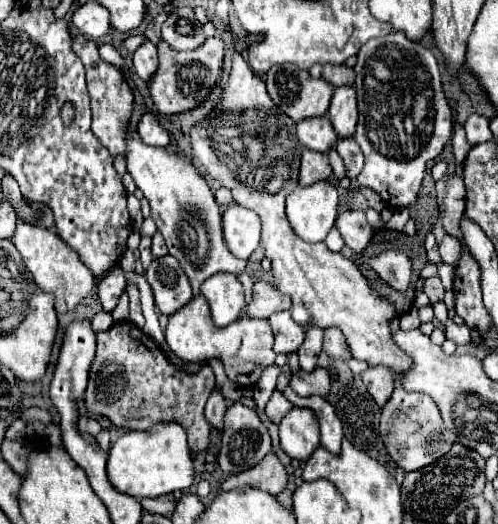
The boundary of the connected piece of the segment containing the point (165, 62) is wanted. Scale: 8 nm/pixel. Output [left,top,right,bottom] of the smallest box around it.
[148,37,224,115]

